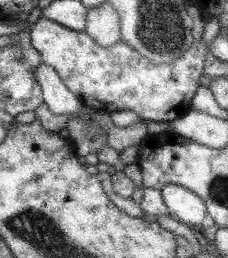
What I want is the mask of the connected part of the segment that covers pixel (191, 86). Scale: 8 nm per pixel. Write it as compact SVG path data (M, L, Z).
M39 19L28 32L28 45L40 53L40 62L54 68L63 85L85 105L109 114L132 111L142 120L169 123L190 109L191 97L199 85L205 42L195 40L183 56L172 62L153 63L125 42L101 47L87 33L67 29L49 19Z

